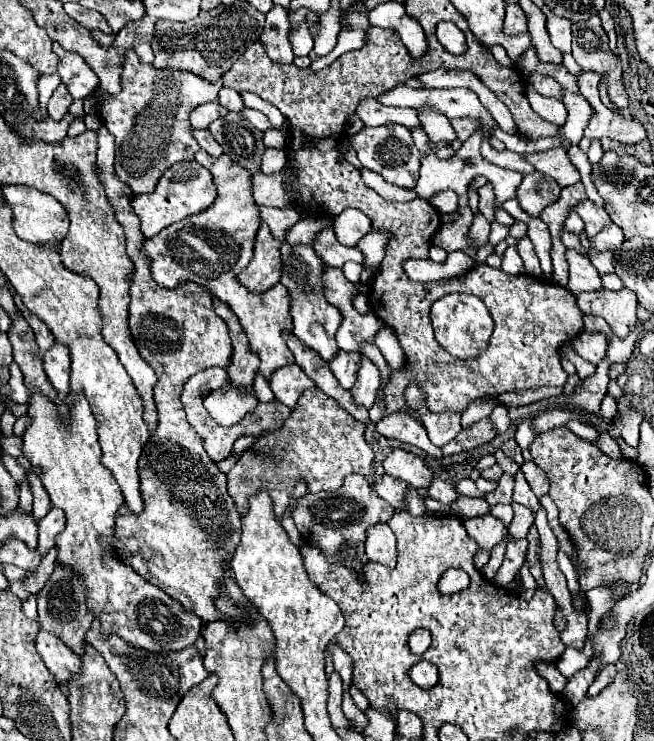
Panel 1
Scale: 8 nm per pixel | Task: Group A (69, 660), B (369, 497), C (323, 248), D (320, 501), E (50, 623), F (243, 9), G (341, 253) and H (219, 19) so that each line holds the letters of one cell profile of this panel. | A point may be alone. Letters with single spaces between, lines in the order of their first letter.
A
B D
C G
E
F H

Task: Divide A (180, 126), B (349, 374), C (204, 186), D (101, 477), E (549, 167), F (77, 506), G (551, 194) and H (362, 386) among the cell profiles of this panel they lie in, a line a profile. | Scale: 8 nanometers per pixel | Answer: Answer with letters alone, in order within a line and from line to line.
A
B
C
D F
E
G
H

